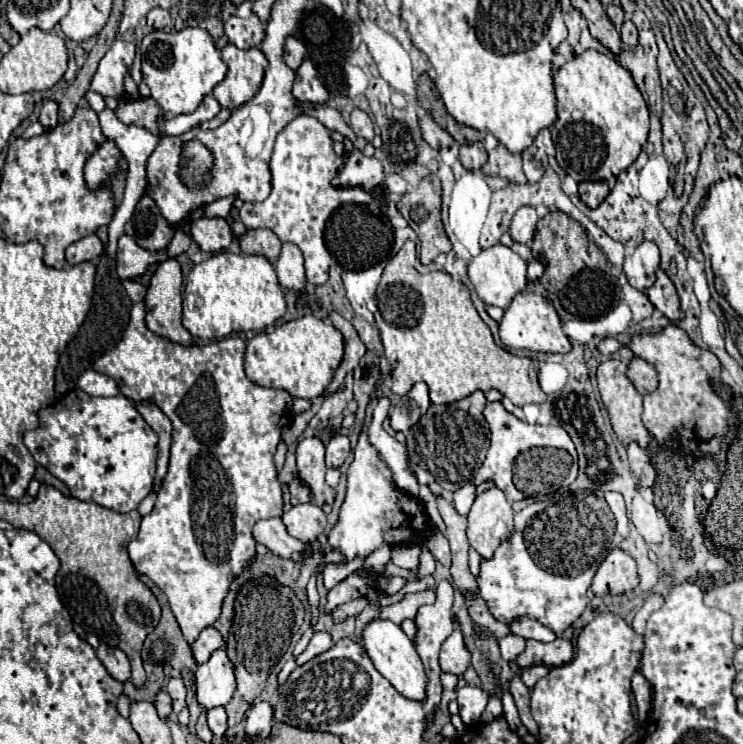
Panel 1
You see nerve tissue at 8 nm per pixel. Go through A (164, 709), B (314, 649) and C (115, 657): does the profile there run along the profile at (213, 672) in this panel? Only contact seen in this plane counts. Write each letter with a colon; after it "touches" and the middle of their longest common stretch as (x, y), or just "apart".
A: apart
B: apart
C: apart

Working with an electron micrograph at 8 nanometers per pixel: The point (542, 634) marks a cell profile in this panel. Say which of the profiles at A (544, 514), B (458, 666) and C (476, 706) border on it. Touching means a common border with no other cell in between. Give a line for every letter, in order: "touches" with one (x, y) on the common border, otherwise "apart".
A: touches (537, 622)
B: apart
C: apart

